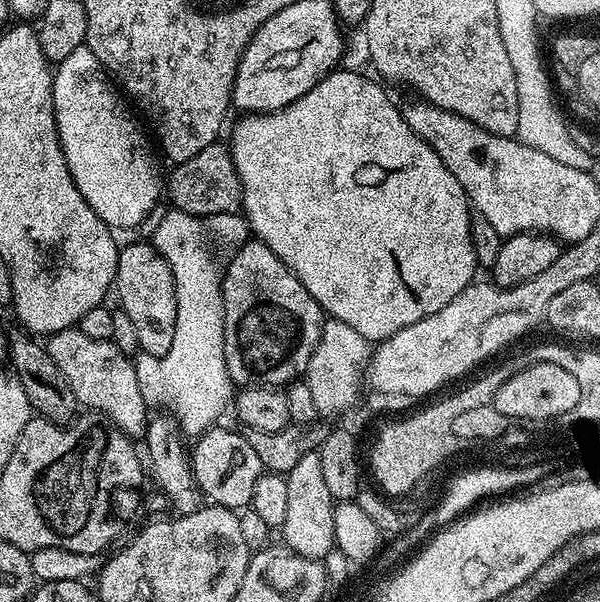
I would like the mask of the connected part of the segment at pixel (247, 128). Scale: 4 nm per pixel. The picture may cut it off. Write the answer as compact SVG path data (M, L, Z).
M334 70L322 78L318 84L311 86L303 98L291 102L274 112L264 114L245 114L241 121L233 128L233 137L227 140L229 152L235 162L235 170L241 179L241 208L246 220L249 221L249 231L258 240L262 240L279 258L290 268L307 286L307 294L319 302L321 311L326 317L347 322L351 330L363 334L370 342L385 340L395 330L403 330L403 326L411 326L411 322L420 322L421 319L443 310L459 290L468 284L474 283L479 265L475 258L475 246L471 242L471 205L469 196L459 186L459 178L443 166L443 158L419 138L407 126L400 107L393 105L393 100L376 84L376 79L368 80L357 72L341 72Z

